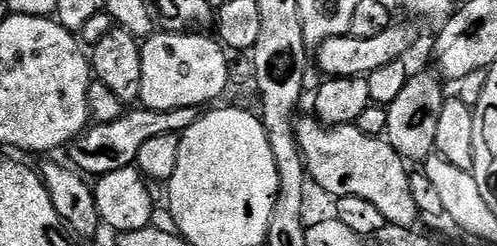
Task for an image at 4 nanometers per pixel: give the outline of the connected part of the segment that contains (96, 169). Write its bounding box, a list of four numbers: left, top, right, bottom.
[70,106,197,178]

